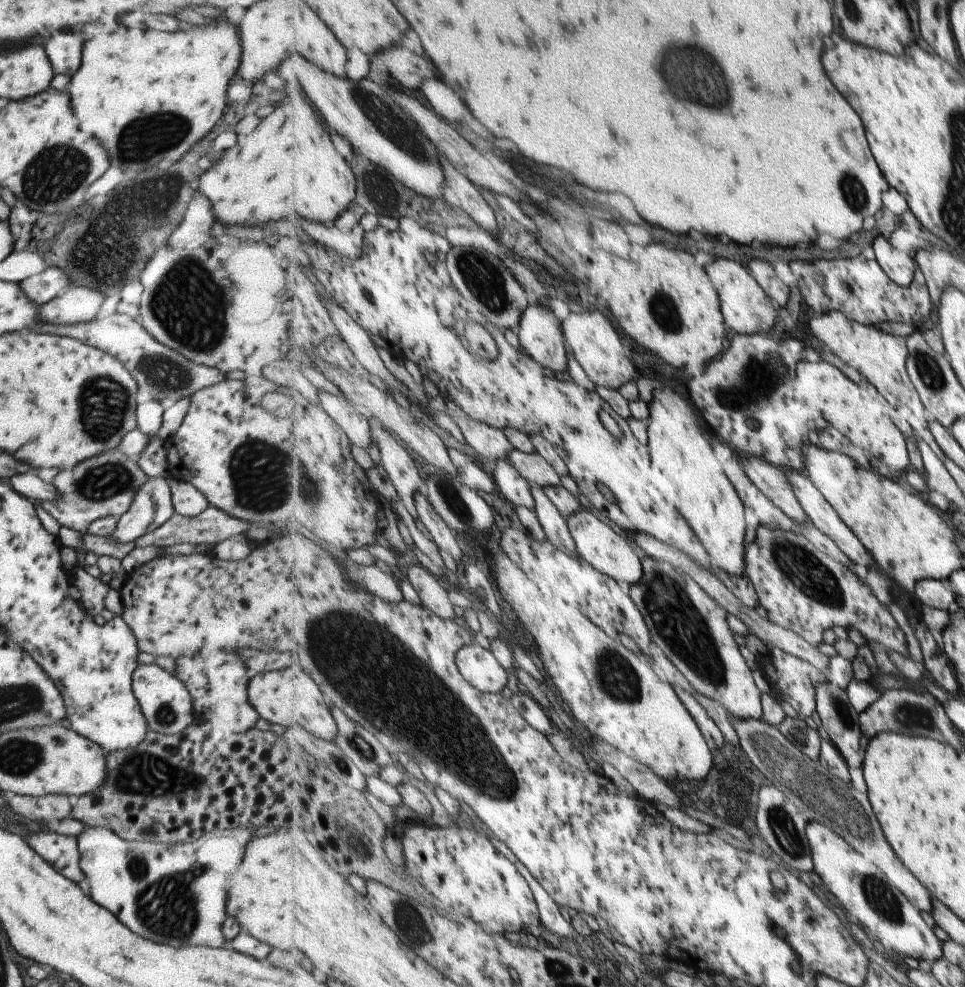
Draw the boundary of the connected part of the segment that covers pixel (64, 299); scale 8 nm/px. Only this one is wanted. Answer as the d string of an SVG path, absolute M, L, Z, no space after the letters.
M71 286L40 306L40 319L53 324L68 325L91 321L103 304L105 296L87 286Z

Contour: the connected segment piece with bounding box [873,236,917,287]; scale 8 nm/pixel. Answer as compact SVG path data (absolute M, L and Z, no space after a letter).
M878 236L873 245L878 263L892 277L893 282L902 287L911 286L917 268L913 258L906 252L895 248L890 239L887 240L887 238L882 236Z

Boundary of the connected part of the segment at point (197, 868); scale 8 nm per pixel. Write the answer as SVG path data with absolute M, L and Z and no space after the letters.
M83 825L83 831L77 835L81 858L79 868L87 878L91 900L113 912L125 928L131 928L132 933L175 948L195 945L224 947L225 892L229 892L227 880L239 868L245 846L253 833L251 828L229 828L203 833L189 843L163 844L126 841L104 826Z

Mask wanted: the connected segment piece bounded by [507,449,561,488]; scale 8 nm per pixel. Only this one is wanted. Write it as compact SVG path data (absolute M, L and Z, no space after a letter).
M514 449L507 456L507 460L511 462L511 466L517 468L525 480L537 484L541 488L560 486L561 484L561 475L557 474L557 470L541 454L528 454Z

